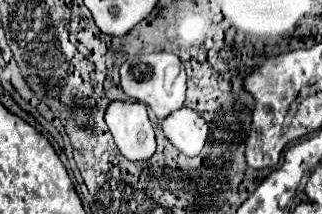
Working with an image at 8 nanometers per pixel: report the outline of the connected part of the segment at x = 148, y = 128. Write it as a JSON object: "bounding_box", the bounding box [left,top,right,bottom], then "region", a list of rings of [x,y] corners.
{"bounding_box":[106,102,156,162],"region":[[[110,102],[106,124],[122,156],[130,162],[146,160],[156,150],[154,128],[148,120],[146,106],[140,102]]]}

